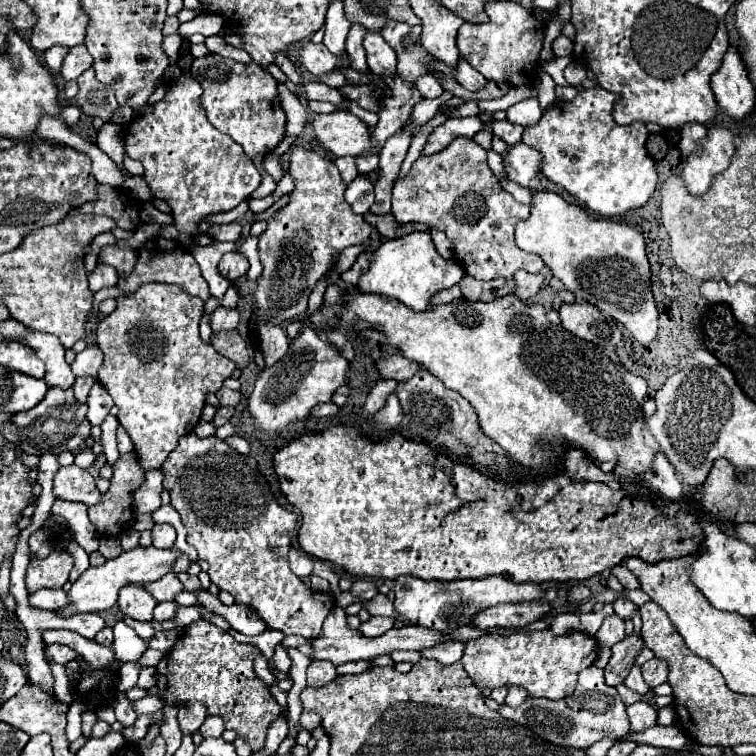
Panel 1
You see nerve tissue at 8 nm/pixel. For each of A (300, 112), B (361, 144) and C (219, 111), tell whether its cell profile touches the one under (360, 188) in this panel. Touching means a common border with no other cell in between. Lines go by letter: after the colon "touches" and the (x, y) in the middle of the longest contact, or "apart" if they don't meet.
A: apart
B: apart
C: apart

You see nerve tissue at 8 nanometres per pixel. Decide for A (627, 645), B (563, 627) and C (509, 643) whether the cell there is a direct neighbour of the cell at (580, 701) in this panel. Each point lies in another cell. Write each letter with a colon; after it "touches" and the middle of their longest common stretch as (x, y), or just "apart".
A: touches (605, 679)
B: apart
C: touches (564, 696)

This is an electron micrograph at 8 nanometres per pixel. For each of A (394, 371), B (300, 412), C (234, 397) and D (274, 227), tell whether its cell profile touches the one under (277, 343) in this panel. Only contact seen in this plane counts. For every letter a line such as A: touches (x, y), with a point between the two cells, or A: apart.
A: apart
B: touches (281, 357)
C: apart
D: touches (270, 325)

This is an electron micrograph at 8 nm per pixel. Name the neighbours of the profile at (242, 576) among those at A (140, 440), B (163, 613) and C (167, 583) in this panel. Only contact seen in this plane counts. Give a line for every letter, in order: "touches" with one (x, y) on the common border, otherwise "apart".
A: touches (174, 448)
B: apart
C: apart

